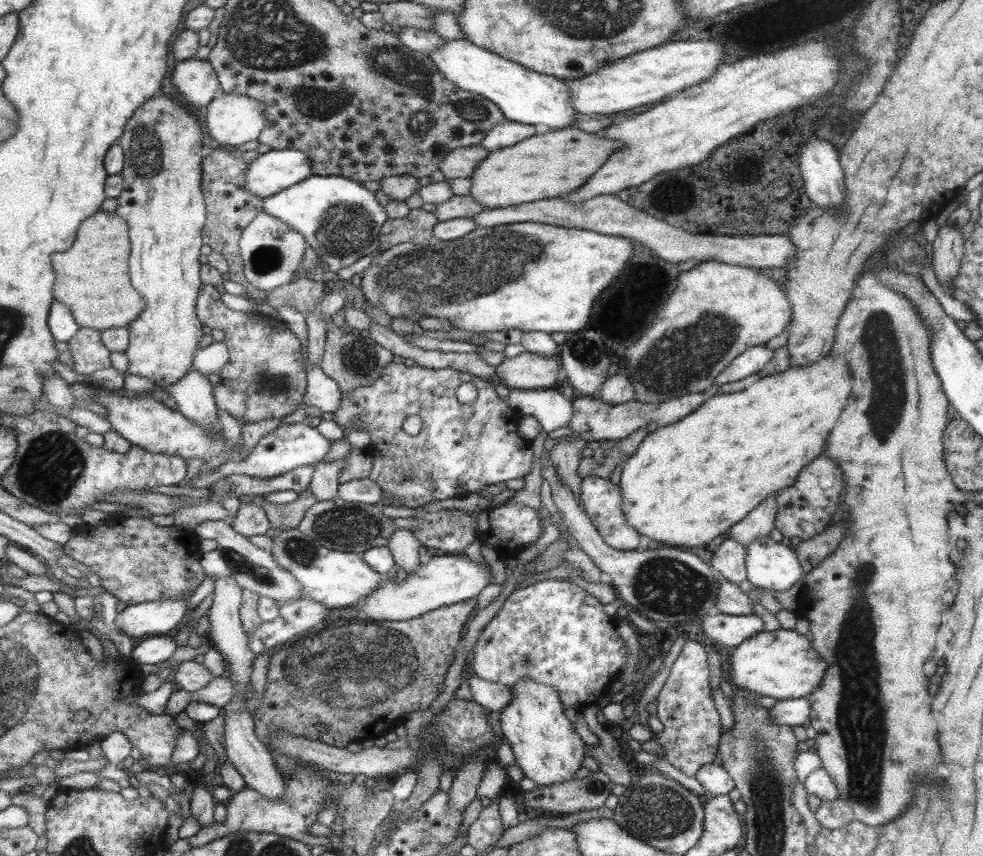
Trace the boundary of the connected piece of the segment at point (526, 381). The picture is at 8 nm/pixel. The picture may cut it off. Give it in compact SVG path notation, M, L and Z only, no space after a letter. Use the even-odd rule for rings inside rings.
M523 351L517 356L503 359L495 367L495 382L501 380L509 389L549 389L558 384L557 374L561 366L557 354L541 356Z

